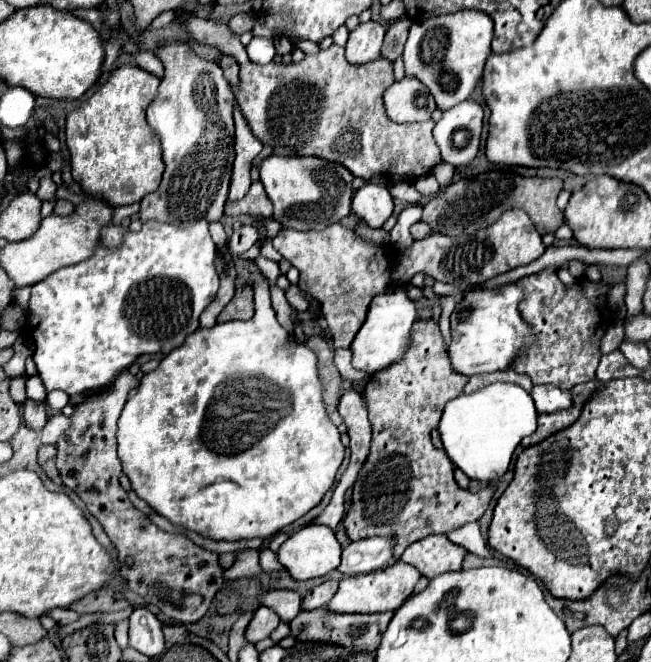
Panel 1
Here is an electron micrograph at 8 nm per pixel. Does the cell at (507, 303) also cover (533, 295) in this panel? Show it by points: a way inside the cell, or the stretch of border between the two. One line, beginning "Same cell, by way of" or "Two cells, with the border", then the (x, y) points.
Two cells, with the border (510, 369), (510, 364), (514, 361), (514, 358), (533, 342), (533, 337), (530, 335), (530, 327), (524, 322), (518, 308), (523, 292), (516, 283)

